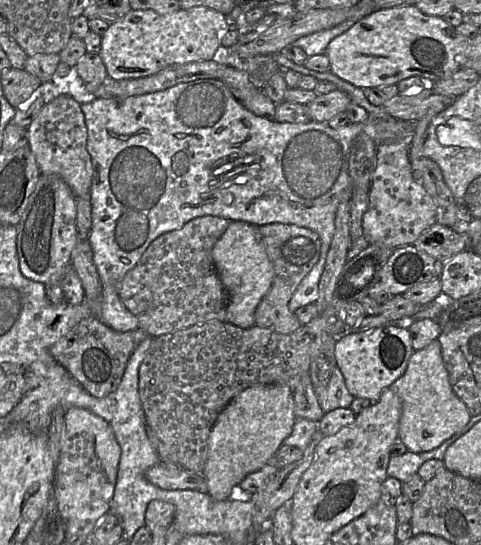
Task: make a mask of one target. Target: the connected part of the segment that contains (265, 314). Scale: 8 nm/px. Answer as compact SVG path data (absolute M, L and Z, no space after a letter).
M271 223L259 226L262 242L268 258L274 266L274 279L268 293L262 298L255 311L255 325L281 334L291 334L302 324L289 309L289 301L303 278L318 262L321 240L314 231L293 224Z

